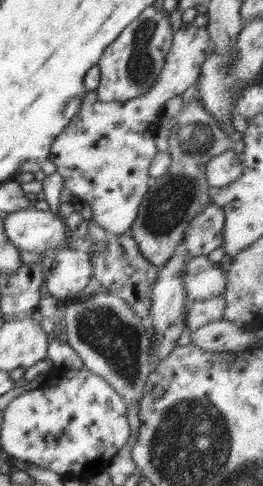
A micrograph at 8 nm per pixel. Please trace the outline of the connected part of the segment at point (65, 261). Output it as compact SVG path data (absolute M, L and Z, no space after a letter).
M62 249L56 254L46 290L52 297L67 301L79 297L93 276L93 266L86 249Z

